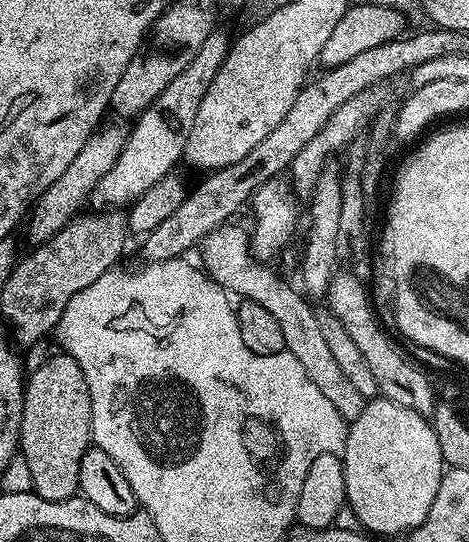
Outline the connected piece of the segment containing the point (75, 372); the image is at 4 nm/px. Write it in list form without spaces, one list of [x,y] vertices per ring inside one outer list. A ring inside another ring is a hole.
[[[65,354],[50,356],[34,373],[25,377],[26,393],[22,403],[20,426],[20,454],[28,462],[32,473],[32,490],[45,500],[73,500],[79,495],[80,458],[92,446],[90,423],[92,422],[92,398],[88,394],[88,382],[84,382],[84,370]]]

